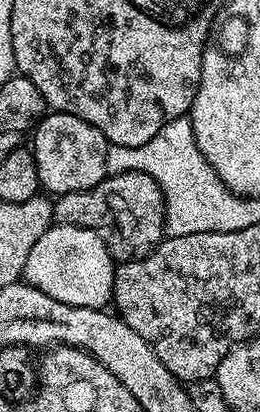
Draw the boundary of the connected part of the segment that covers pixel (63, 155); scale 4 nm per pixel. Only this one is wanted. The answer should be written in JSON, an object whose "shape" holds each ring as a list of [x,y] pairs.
{"shape":[[[63,111],[47,113],[39,119],[37,127],[33,128],[33,135],[32,150],[38,170],[38,181],[45,190],[47,187],[51,191],[51,196],[92,189],[100,180],[107,178],[108,144],[104,133],[88,125],[88,121],[72,117]]]}

